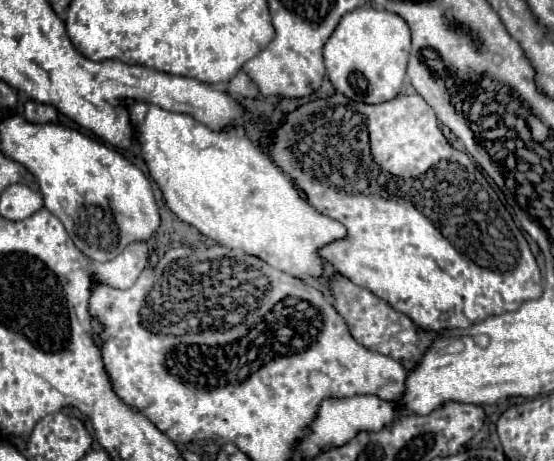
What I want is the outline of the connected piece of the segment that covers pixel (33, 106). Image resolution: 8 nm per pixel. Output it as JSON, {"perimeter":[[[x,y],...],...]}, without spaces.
{"perimeter":[[[28,99],[26,105],[24,105],[24,117],[32,123],[50,123],[50,121],[56,123],[58,111],[52,105],[44,105],[44,103]]]}

